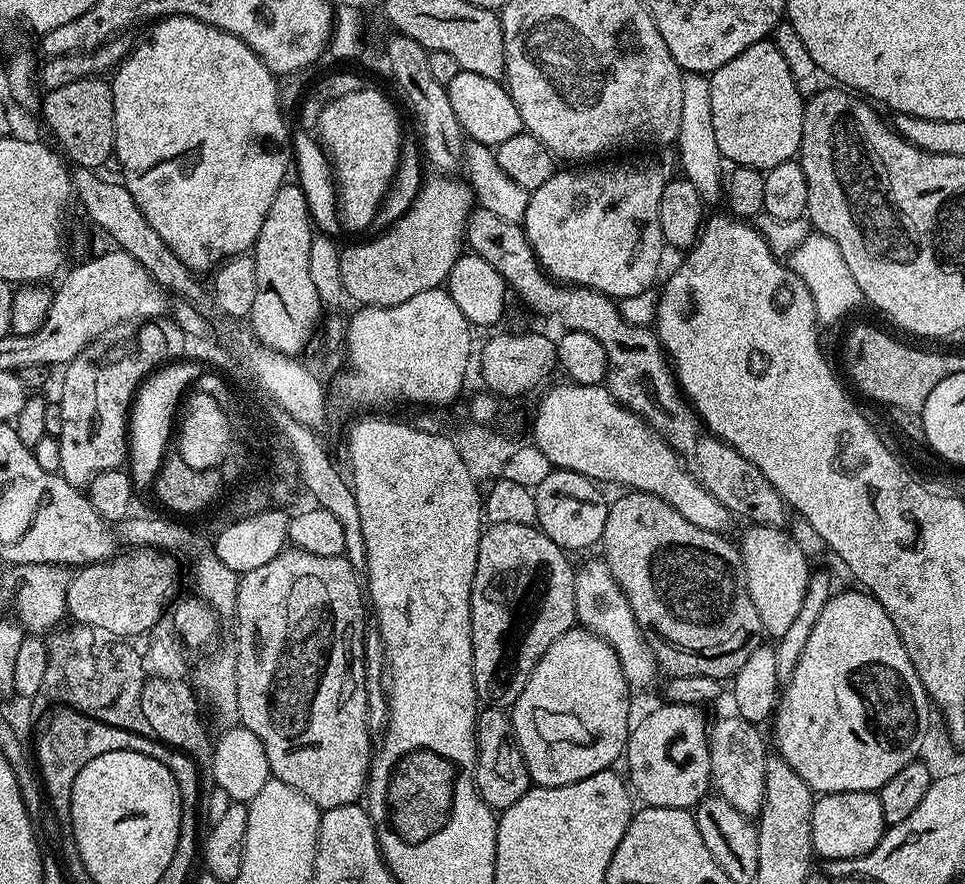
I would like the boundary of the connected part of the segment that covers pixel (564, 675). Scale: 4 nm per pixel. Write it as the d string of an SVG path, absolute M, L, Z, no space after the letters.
M574 626L566 634L562 634L562 638L554 641L550 646L550 650L546 650L546 654L542 654L538 666L534 666L534 674L530 674L530 682L526 682L526 690L522 690L522 694L518 694L516 703L510 709L512 733L516 735L516 744L522 750L522 758L528 767L529 781L538 788L557 788L558 786L570 786L574 782L582 782L586 778L590 778L590 774L609 771L615 765L612 763L619 756L621 759L626 752L630 731L630 720L628 724L628 694L630 694L630 687L627 678L623 676L619 656L601 637L596 636L583 626Z

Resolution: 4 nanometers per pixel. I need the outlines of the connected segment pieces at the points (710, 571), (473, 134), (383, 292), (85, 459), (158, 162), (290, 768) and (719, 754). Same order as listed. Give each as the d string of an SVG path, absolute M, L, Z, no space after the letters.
M625 491L624 496L614 499L608 506L608 517L606 518L606 530L602 541L602 559L608 564L608 568L612 571L613 577L617 580L618 586L621 587L622 594L629 600L630 609L634 612L634 618L644 633L644 638L652 648L653 654L659 667L663 669L669 677L673 676L705 676L706 678L714 678L721 682L727 681L736 675L738 670L742 670L742 666L746 663L746 658L750 658L750 654L754 654L754 650L758 650L761 644L765 643L766 633L762 626L762 618L758 618L758 609L754 606L754 598L750 598L750 590L748 583L744 577L744 563L740 557L739 547L735 543L732 544L727 539L727 535L711 532L710 530L702 530L698 526L694 526L694 522L686 522L686 518L682 518L682 514L678 514L678 510L674 510L674 506L670 506L662 498L658 498L649 492Z
M459 72L446 85L450 106L462 126L465 137L471 143L485 144L495 149L502 142L514 138L514 134L524 131L522 114L518 114L518 106L514 106L514 98L510 98L507 87L494 78L486 78L482 74Z
M432 174L425 179L424 185L418 190L418 198L414 198L414 206L406 210L402 218L382 233L376 240L368 240L365 244L352 244L341 251L342 283L348 291L349 301L360 306L398 306L406 302L406 298L414 298L414 294L422 294L422 290L439 288L445 283L458 258L466 248L466 233L468 231L468 215L474 207L474 197L471 187L464 184L460 178L448 174Z
M157 318L139 325L140 333L136 336L137 352L124 356L121 360L112 360L109 364L95 364L88 360L87 355L78 356L71 360L63 369L64 381L60 384L58 402L62 406L62 434L59 436L61 450L61 466L59 473L66 478L75 488L84 490L98 474L106 470L121 467L128 458L128 426L129 412L137 389L149 374L161 366L178 361L185 355L184 352L190 344L189 337L176 325L171 318Z
M166 16L151 25L152 33L133 47L128 55L120 61L111 77L112 97L114 98L114 126L116 127L115 159L120 159L120 168L124 171L122 183L133 195L138 210L146 218L146 222L159 234L166 246L181 259L189 271L195 274L202 272L211 273L213 269L232 259L247 253L255 245L258 234L262 230L262 222L270 211L270 202L274 202L274 194L278 194L280 187L286 182L288 170L293 163L292 136L290 128L284 125L285 113L280 111L278 90L276 89L277 77L234 34L226 30L218 30L206 22L198 22L193 16Z
M288 546L285 547L283 552L275 556L273 560L266 562L266 566L258 566L254 570L243 573L240 585L238 586L238 602L236 603L236 611L234 613L234 621L236 620L236 649L234 649L234 655L236 657L236 693L238 694L238 710L240 711L238 717L239 723L253 731L254 734L261 739L262 745L266 750L266 757L269 759L271 775L275 777L275 779L286 782L286 786L294 786L294 790L298 790L303 796L310 798L310 802L314 802L317 808L321 810L333 808L334 806L355 804L365 795L368 787L368 765L372 763L374 755L374 740L371 740L373 737L370 735L367 718L367 676L364 673L364 638L366 633L366 625L364 626L364 608L366 612L366 596L362 591L361 577L345 555L323 556L322 554L310 554L301 548Z
M729 714L709 725L708 749L713 787L717 793L743 816L754 818L764 807L766 766L770 756L757 725L746 722L740 716Z

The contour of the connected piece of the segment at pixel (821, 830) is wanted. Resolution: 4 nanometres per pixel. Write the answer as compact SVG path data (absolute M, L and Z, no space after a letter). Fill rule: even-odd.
M829 792L812 805L812 850L820 860L853 860L872 852L884 837L882 802L876 792Z

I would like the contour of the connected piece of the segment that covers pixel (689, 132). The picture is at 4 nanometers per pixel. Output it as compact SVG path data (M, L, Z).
M685 73L682 84L681 125L676 139L680 152L683 177L694 184L706 206L719 200L724 194L724 159L714 139L714 120L711 113L710 78L703 73Z

